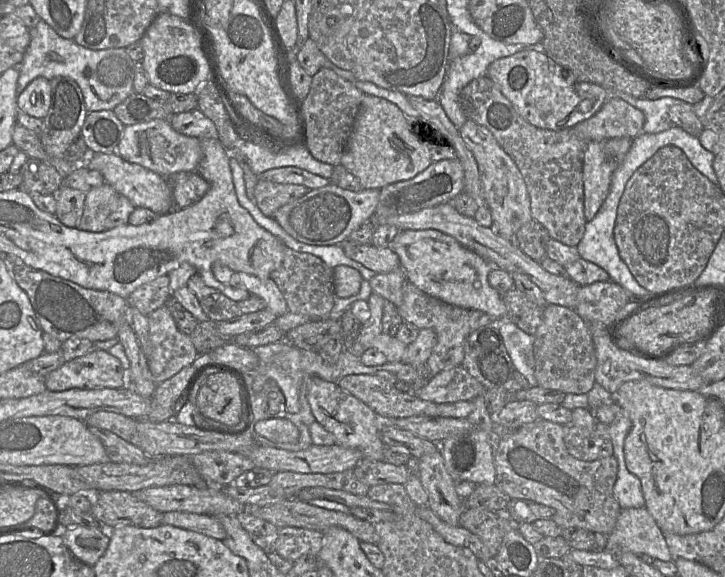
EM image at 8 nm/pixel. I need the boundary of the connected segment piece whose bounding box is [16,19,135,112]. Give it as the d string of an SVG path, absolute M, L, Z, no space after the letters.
M44 20L29 29L30 43L24 52L24 58L19 65L19 77L17 81L16 100L26 86L37 77L51 80L56 76L70 77L80 87L85 106L88 112L99 110L113 110L133 93L133 81L135 77L135 62L129 57L125 48L108 48L103 50L91 50L78 45L73 39L65 39L59 36Z

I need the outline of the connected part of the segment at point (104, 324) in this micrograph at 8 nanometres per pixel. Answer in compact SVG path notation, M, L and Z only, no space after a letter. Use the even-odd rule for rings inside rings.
M26 265L11 267L11 274L27 294L42 330L62 343L71 338L84 338L92 342L109 340L117 337L121 325L129 321L127 299L115 293L84 288Z

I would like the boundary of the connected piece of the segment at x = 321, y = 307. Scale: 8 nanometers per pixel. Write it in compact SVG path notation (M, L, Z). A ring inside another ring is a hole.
M286 248L281 266L270 274L282 292L288 311L301 314L315 320L330 318L336 294L334 284L334 269L330 268L319 257L309 253L297 252Z

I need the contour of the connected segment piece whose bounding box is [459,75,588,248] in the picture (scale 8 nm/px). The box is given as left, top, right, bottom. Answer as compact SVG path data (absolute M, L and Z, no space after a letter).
M487 75L470 81L459 93L459 103L466 118L489 129L515 162L529 194L532 218L548 231L552 239L576 248L583 237L587 223L583 209L582 165L588 143L574 134L573 127L551 130L529 123Z

